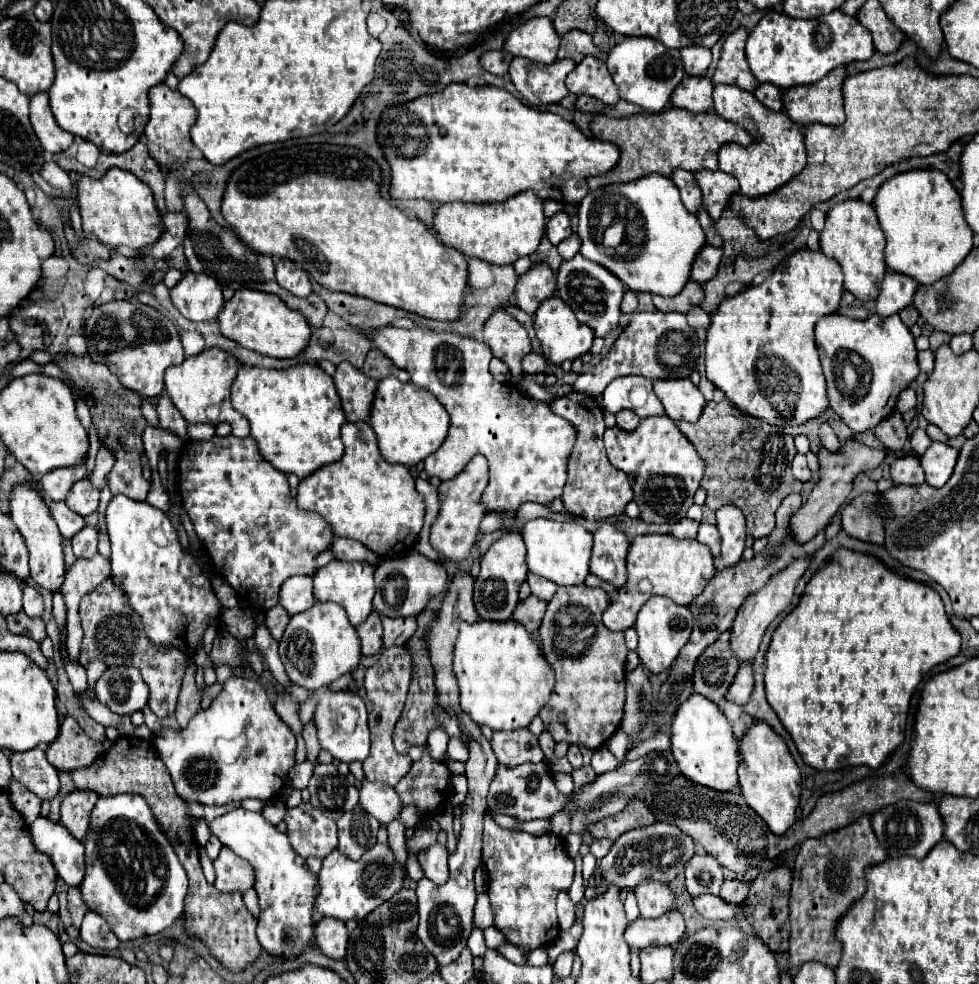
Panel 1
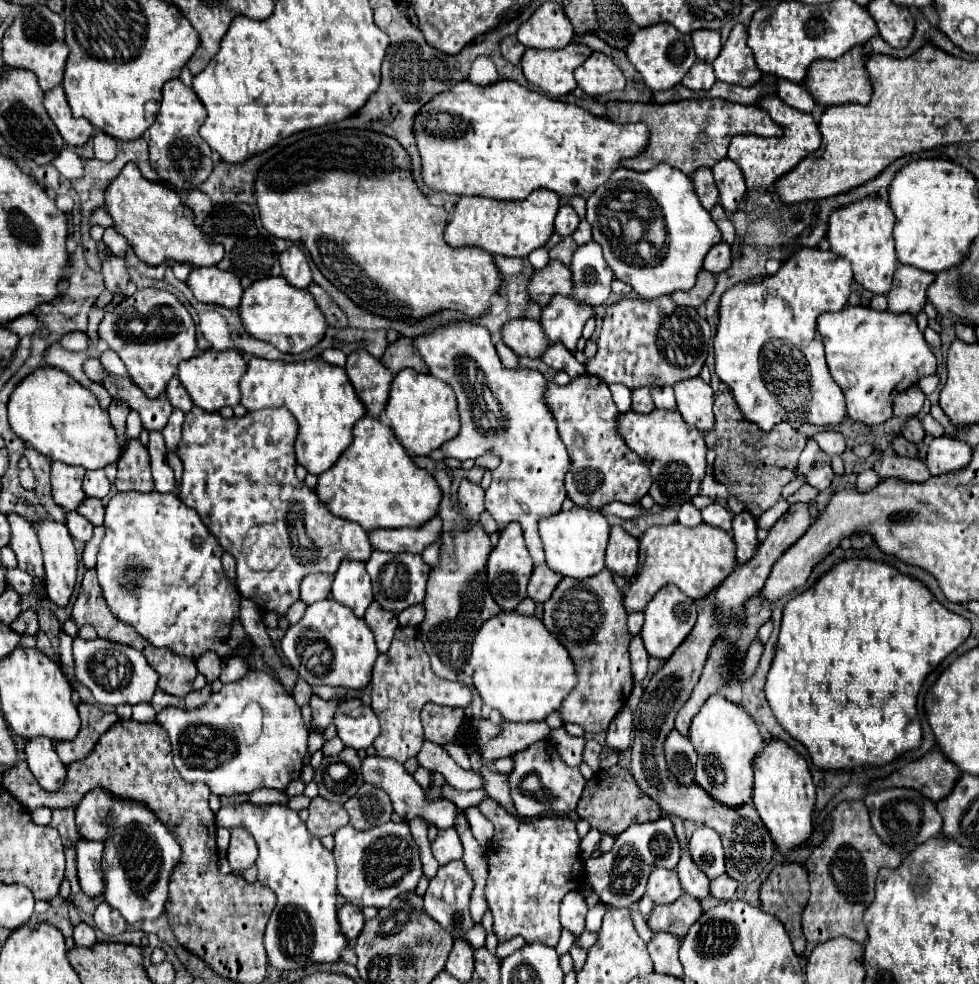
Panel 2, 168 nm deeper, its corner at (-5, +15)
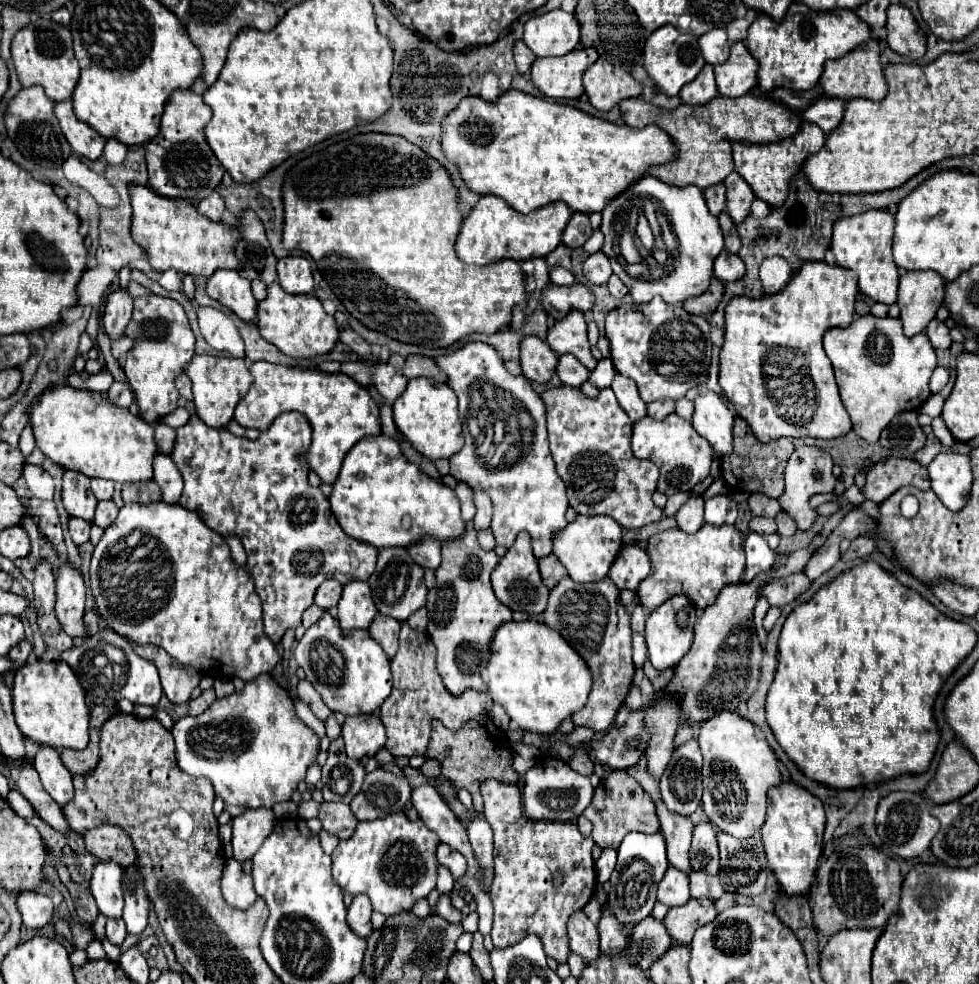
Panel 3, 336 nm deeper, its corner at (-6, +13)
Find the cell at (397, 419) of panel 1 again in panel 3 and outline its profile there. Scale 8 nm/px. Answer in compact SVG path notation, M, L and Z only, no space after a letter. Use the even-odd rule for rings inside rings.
M431 378L409 380L405 392L393 404L393 420L407 442L433 462L453 456L463 446L461 422L457 416L457 396L447 384L433 382Z

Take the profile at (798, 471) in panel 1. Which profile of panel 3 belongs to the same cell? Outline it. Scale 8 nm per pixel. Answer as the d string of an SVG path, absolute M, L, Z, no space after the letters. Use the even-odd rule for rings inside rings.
M801 446L797 448L789 462L787 462L787 468L785 468L785 492L779 496L779 502L781 502L781 508L785 512L789 512L795 520L797 520L797 526L801 530L809 530L815 522L815 516L817 512L809 508L809 498L813 494L825 494L825 492L833 492L833 486L837 482L837 478L833 476L831 472L833 468L833 460L831 456L817 448L817 446Z

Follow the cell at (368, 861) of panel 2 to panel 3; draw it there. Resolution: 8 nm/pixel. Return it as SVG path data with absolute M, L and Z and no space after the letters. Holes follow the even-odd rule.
M405 812L391 814L389 818L377 820L377 822L359 822L353 836L347 840L341 840L333 852L333 878L335 882L349 894L365 894L371 900L373 910L391 916L401 910L409 910L419 898L425 898L437 882L437 860L435 860L435 850L437 850L439 838L429 832L429 828L417 820L409 822Z

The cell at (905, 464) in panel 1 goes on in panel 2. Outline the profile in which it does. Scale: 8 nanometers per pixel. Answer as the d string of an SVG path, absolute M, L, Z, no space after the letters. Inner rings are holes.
M880 456L874 462L874 470L880 476L880 482L886 478L896 478L904 482L918 482L930 478L930 472L926 468L924 460L914 458L902 458L902 456Z

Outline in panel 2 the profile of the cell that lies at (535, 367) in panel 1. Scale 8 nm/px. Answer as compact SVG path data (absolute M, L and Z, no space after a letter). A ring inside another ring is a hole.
M552 344L546 354L542 356L542 360L552 366L554 370L562 370L566 372L570 378L576 378L576 376L582 376L586 372L586 368L562 346L562 344Z

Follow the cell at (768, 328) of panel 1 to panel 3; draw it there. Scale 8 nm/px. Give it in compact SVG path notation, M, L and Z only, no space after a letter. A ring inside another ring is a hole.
M805 262L783 290L771 296L749 298L733 296L725 306L725 338L719 354L719 384L727 400L733 400L739 384L745 384L751 400L747 406L735 406L735 412L747 420L753 434L761 442L773 438L837 438L851 430L849 414L839 398L833 366L823 350L823 332L833 326L849 326L853 320L853 304L857 294L857 274L837 264Z

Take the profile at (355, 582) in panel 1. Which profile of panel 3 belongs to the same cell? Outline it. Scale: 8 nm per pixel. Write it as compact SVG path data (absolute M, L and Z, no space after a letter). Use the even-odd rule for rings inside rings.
M351 580L343 586L343 594L339 600L339 622L343 630L353 628L369 628L377 614L377 608L371 600L371 590L367 582Z

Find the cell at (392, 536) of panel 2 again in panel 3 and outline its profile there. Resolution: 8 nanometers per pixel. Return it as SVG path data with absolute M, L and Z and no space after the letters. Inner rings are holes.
M425 536L421 542L413 542L413 546L407 548L413 562L417 562L423 568L437 568L441 564L441 542L433 536Z

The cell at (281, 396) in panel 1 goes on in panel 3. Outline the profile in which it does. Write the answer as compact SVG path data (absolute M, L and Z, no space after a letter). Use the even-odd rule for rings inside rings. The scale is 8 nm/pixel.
M261 360L249 364L249 372L253 374L253 384L247 396L237 404L235 420L245 428L263 430L269 426L269 420L281 412L301 412L313 430L313 440L305 452L305 462L321 478L321 482L333 484L351 446L365 436L375 436L381 432L379 406L371 400L367 388L359 386L341 372L329 374L321 370L289 368Z

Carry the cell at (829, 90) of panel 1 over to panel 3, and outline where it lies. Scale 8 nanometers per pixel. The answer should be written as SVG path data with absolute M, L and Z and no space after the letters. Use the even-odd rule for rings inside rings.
M871 38L869 44L855 48L843 58L825 62L823 74L819 78L819 88L825 96L839 98L839 100L849 100L849 98L867 98L873 102L883 100L887 94L887 82L883 78L883 66L879 60L879 42Z

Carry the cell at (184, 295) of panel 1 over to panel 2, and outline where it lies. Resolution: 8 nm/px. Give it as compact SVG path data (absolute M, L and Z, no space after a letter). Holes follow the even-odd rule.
M202 266L194 268L188 286L194 296L204 304L218 304L224 308L238 308L242 300L242 284L236 274L228 270L220 270L216 266Z

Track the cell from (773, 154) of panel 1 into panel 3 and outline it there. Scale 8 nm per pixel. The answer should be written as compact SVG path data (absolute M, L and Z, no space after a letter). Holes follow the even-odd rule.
M803 122L799 132L791 140L771 142L771 144L745 144L745 146L737 144L733 146L735 172L739 172L745 178L745 182L753 188L757 198L765 200L769 206L781 206L781 202L785 202L791 178L799 172L807 156L817 154L817 150L823 148L823 142L825 142L825 132L815 124Z

